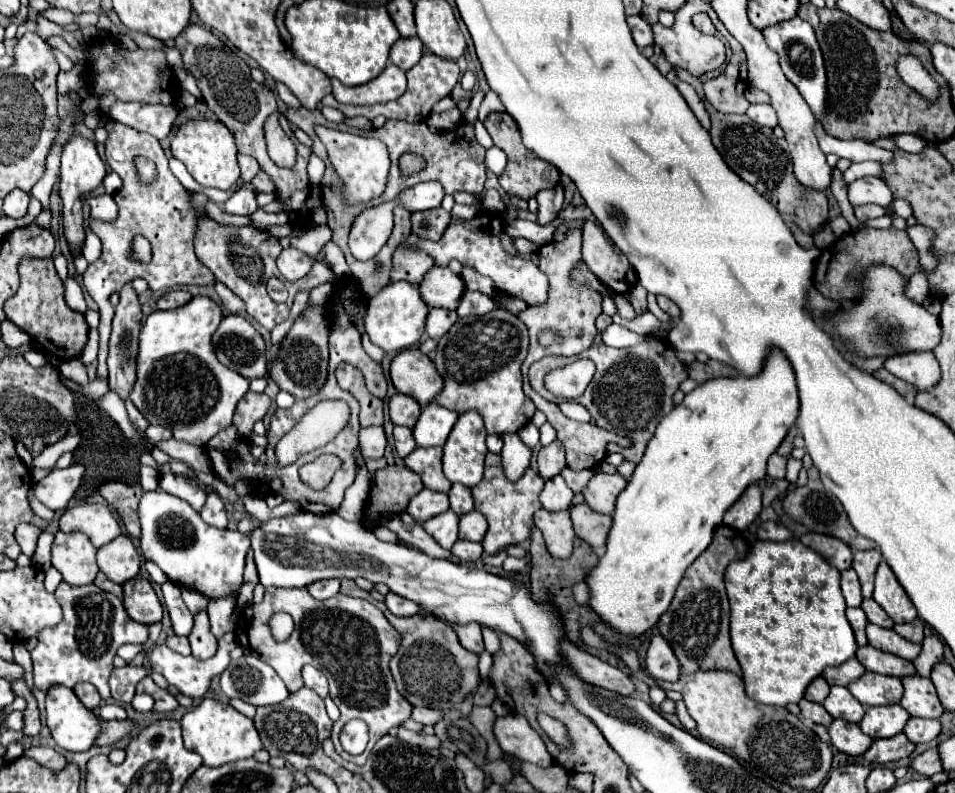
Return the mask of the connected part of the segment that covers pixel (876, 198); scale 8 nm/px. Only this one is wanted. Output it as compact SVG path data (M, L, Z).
M862 177L854 183L850 183L848 185L848 197L850 197L850 203L854 207L868 205L868 203L890 207L892 199L894 199L888 185L880 177Z

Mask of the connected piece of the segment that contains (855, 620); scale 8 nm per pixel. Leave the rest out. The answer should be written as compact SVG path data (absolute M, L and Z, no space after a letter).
M858 607L858 609L846 609L846 617L848 617L848 621L850 621L850 625L852 625L852 629L854 629L854 635L856 635L856 643L860 645L860 647L864 647L864 645L868 645L868 641L866 641L866 625L868 625L868 617L866 617L866 613Z

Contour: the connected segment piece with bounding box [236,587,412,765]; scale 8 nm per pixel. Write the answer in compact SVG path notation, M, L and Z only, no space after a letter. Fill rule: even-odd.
M268 587L264 601L246 607L240 617L239 631L236 631L239 646L255 651L260 659L272 665L290 693L300 689L300 671L304 665L310 663L326 673L330 683L330 697L342 713L332 729L332 741L342 759L364 765L374 743L390 729L400 727L410 717L412 705L398 693L388 669L390 659L400 647L400 633L370 601L346 599L344 595L336 595L336 599L316 601L310 597L306 588ZM278 611L290 613L294 619L294 631L284 643L278 643L270 633L270 625L266 625L266 613ZM350 719L364 719L370 727L370 743L362 755L346 753L338 741L340 729Z

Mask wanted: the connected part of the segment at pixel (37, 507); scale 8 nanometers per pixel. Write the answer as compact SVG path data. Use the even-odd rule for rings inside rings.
M34 489L28 493L28 501L30 501L30 507L32 507L32 511L38 515L38 517L42 517L44 521L52 521L52 517L54 517L54 511L50 511L46 505L42 505L36 497L34 497Z

